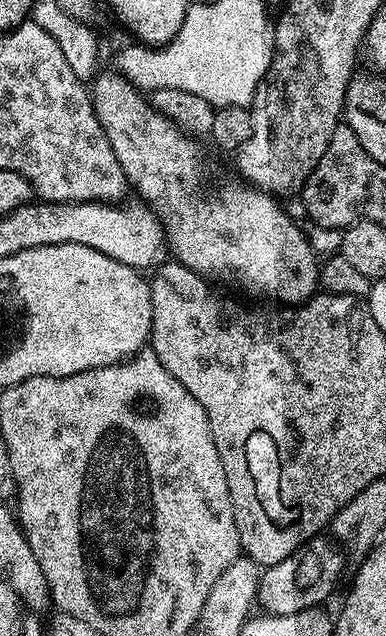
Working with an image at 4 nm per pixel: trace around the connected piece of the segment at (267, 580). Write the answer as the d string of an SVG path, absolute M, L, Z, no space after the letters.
M323 535L310 537L297 551L281 559L281 563L266 566L260 572L258 608L263 608L260 610L264 614L276 617L277 615L297 615L306 609L322 606L323 600L334 591L335 584L343 573L342 556L344 557L344 554L337 548L334 540Z

